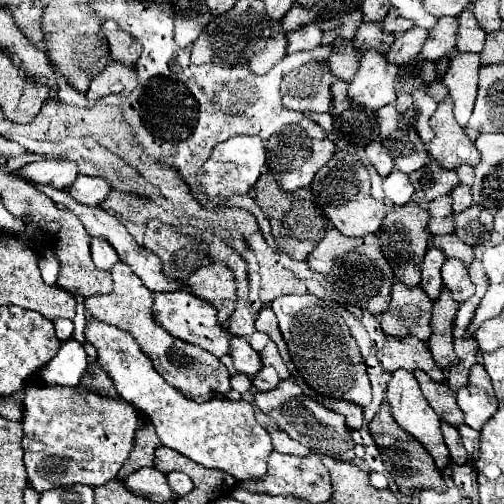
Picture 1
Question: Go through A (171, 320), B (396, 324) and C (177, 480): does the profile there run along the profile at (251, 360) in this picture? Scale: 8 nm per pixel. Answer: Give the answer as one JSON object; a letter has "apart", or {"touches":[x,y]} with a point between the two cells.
{"A":{"touches":[229,343]},"B":"apart","C":"apart"}

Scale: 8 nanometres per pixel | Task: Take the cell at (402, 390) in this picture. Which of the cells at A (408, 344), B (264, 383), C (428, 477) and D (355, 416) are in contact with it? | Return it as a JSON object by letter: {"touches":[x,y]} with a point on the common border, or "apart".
{"A":{"touches":[403,368]},"B":"apart","C":{"touches":[412,436]},"D":"apart"}

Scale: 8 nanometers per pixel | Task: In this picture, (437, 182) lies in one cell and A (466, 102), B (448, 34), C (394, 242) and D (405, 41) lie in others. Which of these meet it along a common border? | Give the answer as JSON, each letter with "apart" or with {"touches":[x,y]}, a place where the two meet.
{"A":"apart","B":"apart","C":{"touches":[417,204]},"D":"apart"}

